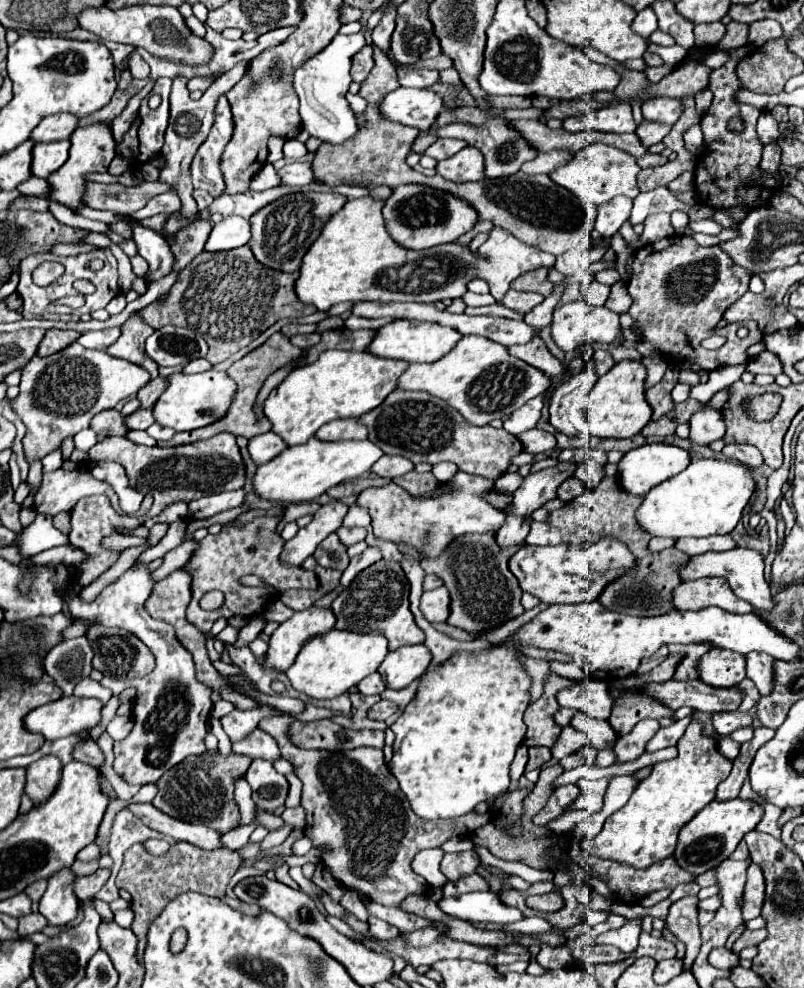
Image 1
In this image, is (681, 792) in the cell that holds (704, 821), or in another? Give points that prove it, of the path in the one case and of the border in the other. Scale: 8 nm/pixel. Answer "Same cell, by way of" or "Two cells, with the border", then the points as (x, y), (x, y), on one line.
Two cells, with the border (673, 856), (675, 850), (677, 850), (677, 840), (682, 827), (685, 827), (700, 811), (705, 810), (716, 799)

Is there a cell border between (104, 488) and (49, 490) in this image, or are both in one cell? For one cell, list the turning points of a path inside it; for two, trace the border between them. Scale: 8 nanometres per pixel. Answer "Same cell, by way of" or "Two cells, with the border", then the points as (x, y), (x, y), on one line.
Same cell, by way of (67, 493)

